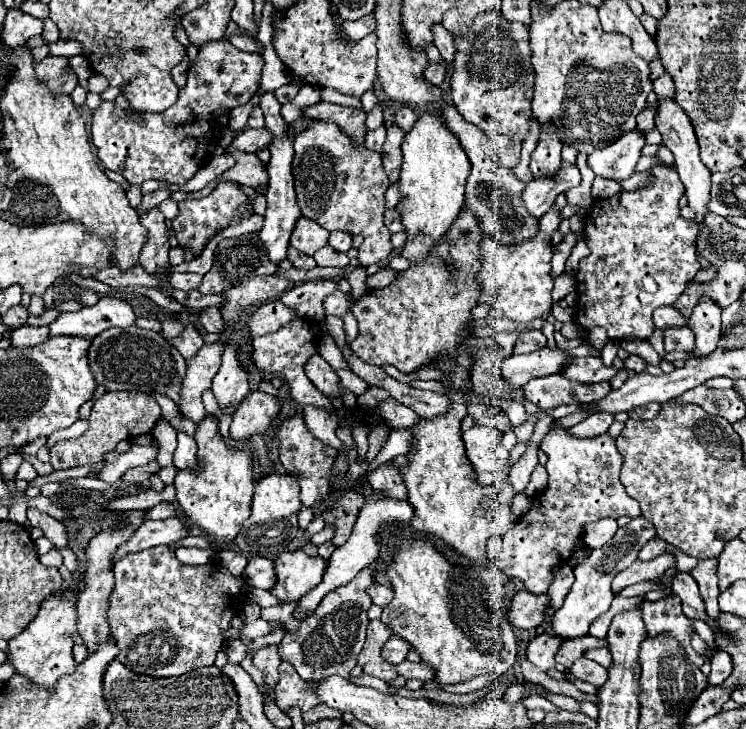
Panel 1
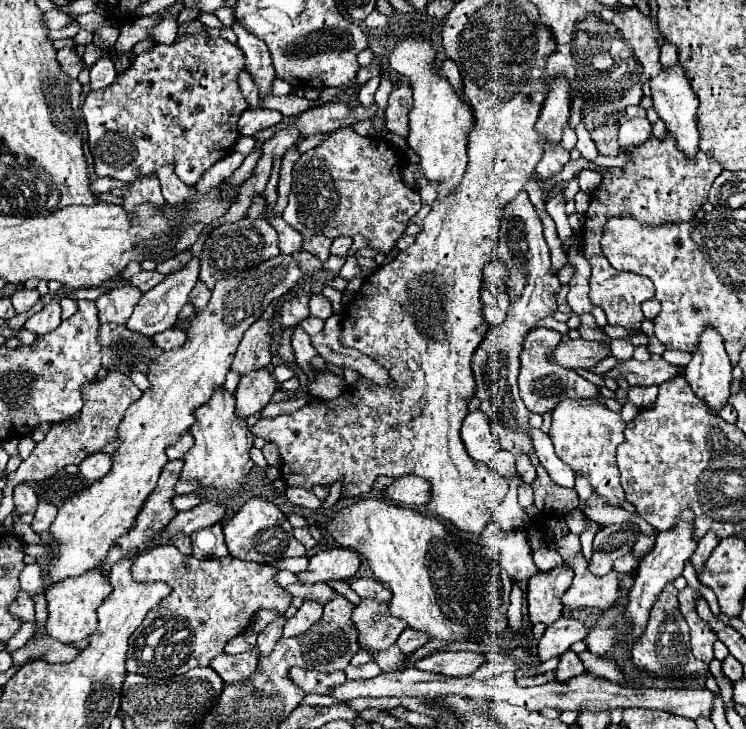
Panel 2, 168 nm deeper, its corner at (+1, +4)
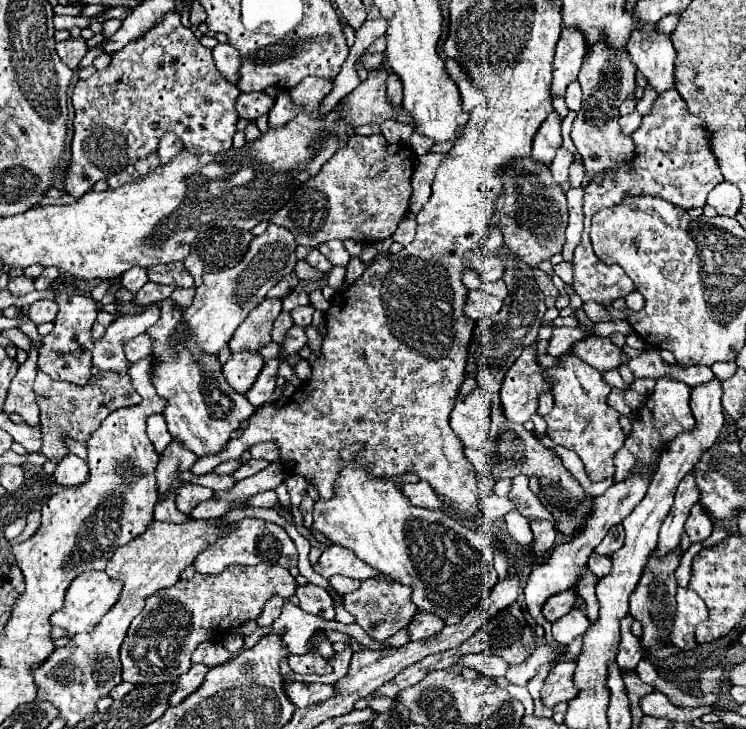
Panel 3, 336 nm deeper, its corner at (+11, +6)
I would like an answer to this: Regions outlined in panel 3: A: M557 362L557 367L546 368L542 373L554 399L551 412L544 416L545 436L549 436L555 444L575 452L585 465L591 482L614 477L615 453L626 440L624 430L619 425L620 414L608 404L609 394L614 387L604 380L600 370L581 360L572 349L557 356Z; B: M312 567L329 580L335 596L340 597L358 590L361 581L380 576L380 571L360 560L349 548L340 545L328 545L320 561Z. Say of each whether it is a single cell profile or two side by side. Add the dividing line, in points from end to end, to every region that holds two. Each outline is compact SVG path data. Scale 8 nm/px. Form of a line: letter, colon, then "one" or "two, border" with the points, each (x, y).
A: one
B: two, border (327, 578), (340, 574), (360, 581)

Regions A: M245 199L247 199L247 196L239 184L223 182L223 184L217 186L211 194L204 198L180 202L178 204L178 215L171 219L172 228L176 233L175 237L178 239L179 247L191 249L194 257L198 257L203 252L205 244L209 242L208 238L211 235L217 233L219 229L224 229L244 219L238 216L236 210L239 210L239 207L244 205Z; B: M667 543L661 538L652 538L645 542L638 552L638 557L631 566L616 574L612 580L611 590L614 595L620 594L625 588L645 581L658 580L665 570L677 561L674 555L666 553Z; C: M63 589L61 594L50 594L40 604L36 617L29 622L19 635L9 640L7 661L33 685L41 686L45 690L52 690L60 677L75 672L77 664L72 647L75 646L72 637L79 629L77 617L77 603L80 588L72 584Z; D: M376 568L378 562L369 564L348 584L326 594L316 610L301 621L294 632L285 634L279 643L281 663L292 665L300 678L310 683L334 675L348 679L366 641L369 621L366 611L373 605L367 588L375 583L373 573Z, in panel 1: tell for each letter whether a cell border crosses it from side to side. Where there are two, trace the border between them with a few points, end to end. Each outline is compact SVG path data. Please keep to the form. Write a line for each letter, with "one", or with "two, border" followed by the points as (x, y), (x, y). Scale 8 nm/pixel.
A: one
B: two, border (665, 553), (657, 555), (652, 559), (636, 559)
C: one
D: one

